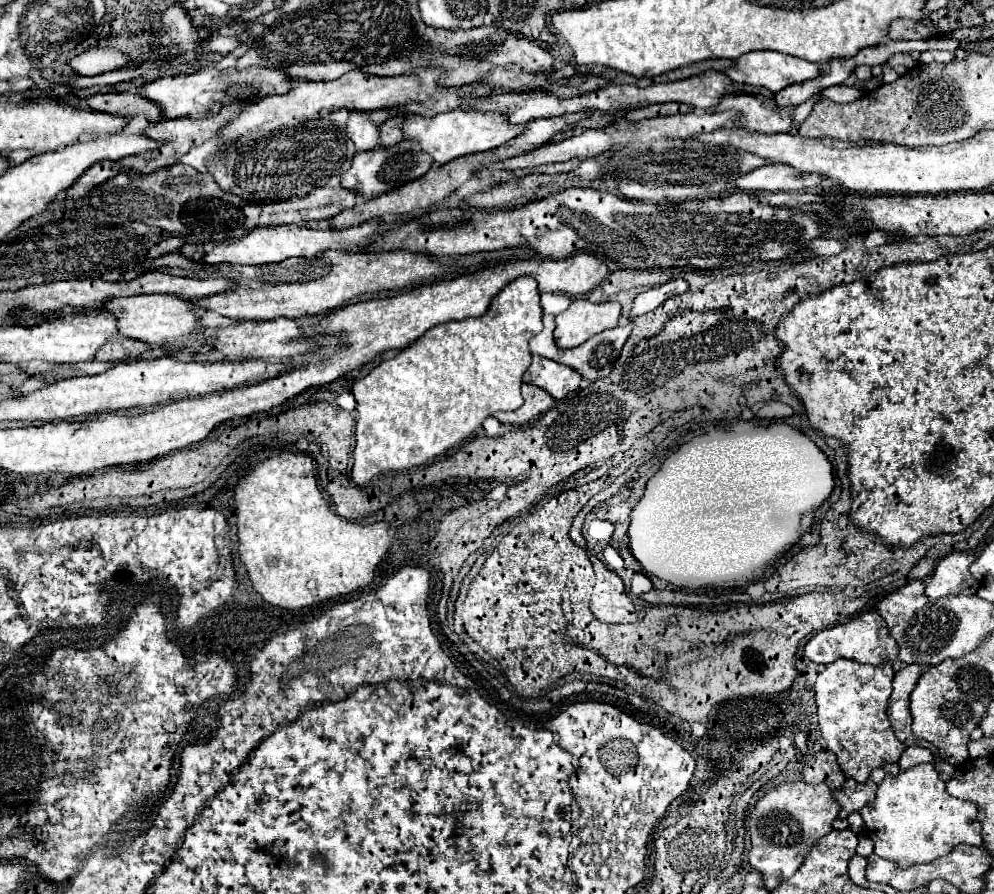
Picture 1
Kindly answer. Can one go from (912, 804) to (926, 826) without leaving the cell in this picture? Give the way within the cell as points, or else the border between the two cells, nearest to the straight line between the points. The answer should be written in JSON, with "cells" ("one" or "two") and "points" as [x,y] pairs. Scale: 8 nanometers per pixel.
{"cells":"one","points":[[922,814]]}

